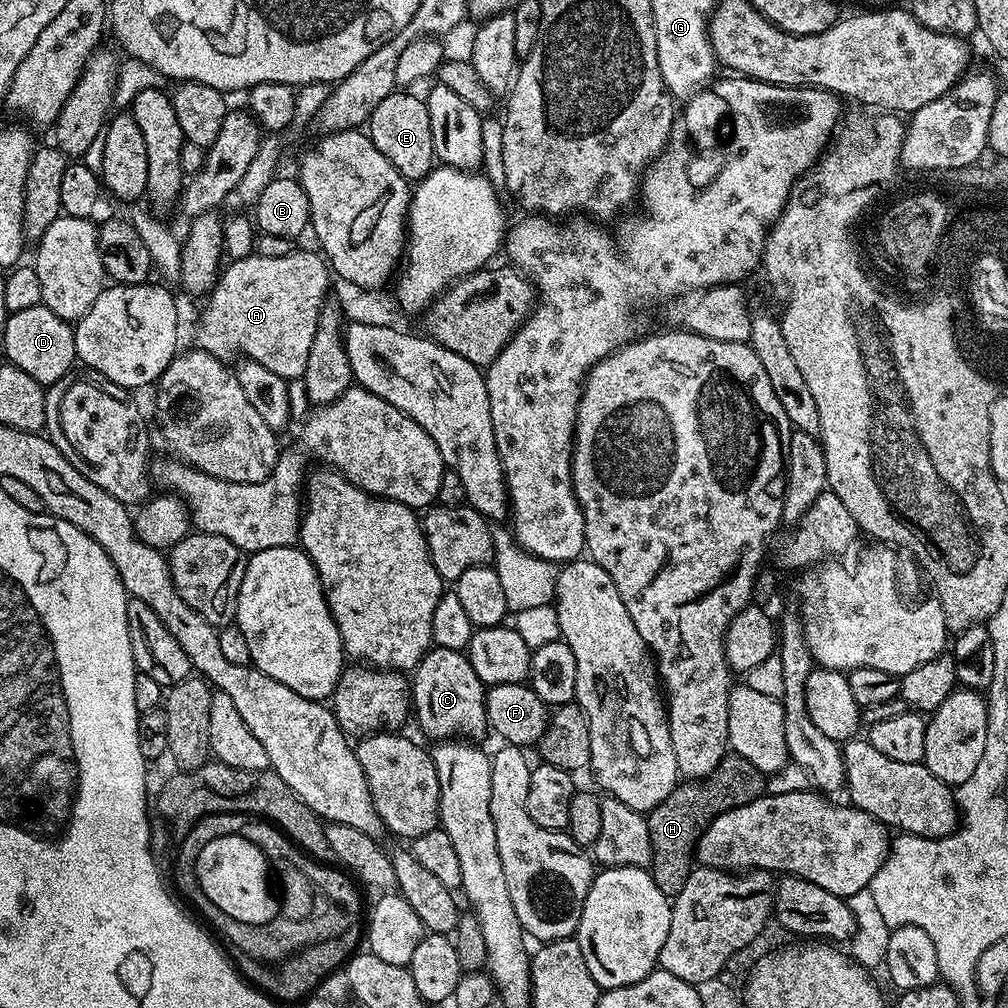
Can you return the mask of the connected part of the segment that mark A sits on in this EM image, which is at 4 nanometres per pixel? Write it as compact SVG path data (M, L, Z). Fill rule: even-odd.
M293 250L282 258L253 254L231 261L207 297L208 305L196 324L195 347L225 362L239 356L262 362L283 380L303 377L319 312L330 292L328 276L329 265L316 250Z

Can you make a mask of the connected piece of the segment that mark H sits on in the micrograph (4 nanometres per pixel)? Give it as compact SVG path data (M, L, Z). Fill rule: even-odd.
M725 754L722 762L718 762L716 769L705 780L677 783L676 789L646 816L652 847L650 871L654 882L658 882L658 890L669 898L675 898L694 867L696 843L707 830L709 822L724 812L754 802L765 792L765 773L750 766L746 758L735 754Z

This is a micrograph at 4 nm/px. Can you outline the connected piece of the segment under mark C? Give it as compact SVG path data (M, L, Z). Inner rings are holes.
M431 647L420 659L420 665L410 676L410 704L414 709L414 720L432 739L432 742L467 738L476 742L483 732L489 731L486 710L486 686L474 674L464 652Z

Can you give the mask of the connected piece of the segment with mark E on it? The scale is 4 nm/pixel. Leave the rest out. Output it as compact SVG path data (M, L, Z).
M394 90L378 106L374 106L372 117L369 118L366 125L367 135L372 137L374 146L382 153L404 175L405 180L409 182L419 182L433 167L434 157L432 154L432 139L430 138L430 114L428 113L427 103L416 96L411 96L411 91Z

